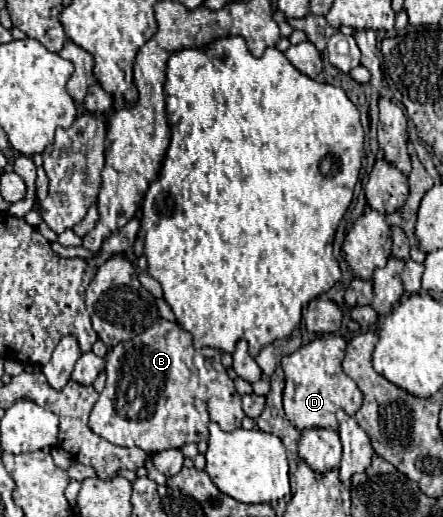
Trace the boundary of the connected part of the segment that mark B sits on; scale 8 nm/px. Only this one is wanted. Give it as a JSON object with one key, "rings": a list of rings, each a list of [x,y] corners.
{"rings":[[[162,318],[150,330],[138,334],[128,342],[120,342],[108,352],[106,376],[106,388],[100,392],[100,400],[90,412],[90,430],[116,446],[138,446],[148,454],[168,448],[182,448],[186,442],[198,444],[200,440],[206,440],[210,420],[218,422],[222,430],[230,432],[234,428],[240,428],[244,418],[240,394],[236,392],[234,382],[228,378],[226,368],[220,362],[220,350],[208,346],[194,349],[191,334],[182,330],[178,324]]]}

